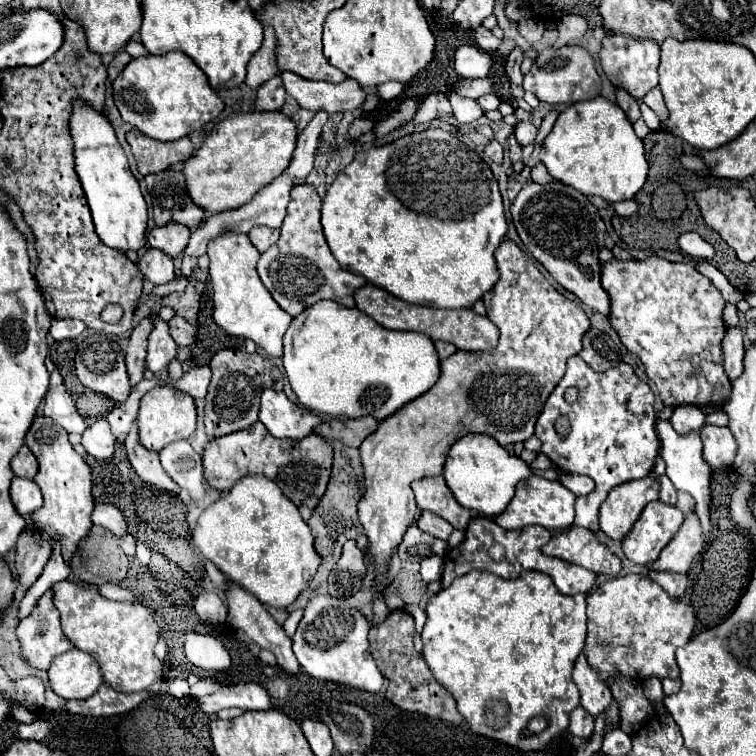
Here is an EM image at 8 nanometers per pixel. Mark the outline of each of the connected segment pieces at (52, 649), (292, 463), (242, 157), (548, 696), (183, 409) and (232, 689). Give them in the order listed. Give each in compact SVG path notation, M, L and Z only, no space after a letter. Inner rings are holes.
M47 591L17 627L23 657L37 669L47 669L55 655L61 655L73 647L61 631L59 611L53 607L51 597L51 591Z
M259 421L251 429L211 439L203 449L203 471L207 483L213 489L229 491L233 483L239 481L243 475L263 475L275 481L297 507L305 505L309 509L317 507L327 489L331 477L331 463L333 447L321 435L311 433L301 441L275 439L269 435L269 431L265 431Z
M281 111L273 113L239 113L223 119L207 135L205 143L183 165L189 197L209 213L231 211L249 203L257 191L281 175L293 157L297 141L295 123Z
M471 571L467 575L461 575L461 579L455 579L451 583L451 587L443 589L441 593L433 595L431 601L427 603L427 623L421 631L421 641L423 641L423 657L425 657L425 663L427 667L431 669L433 677L447 689L451 691L451 695L455 697L457 701L457 707L459 707L459 713L465 717L465 721L469 723L471 731L477 733L477 735L483 735L483 737L489 737L489 739L495 739L495 741L501 741L501 743L507 743L511 747L517 747L521 751L539 751L539 749L545 749L557 735L561 735L567 725L569 725L569 713L579 705L579 691L577 691L577 685L573 683L571 679L571 673L573 673L573 665L575 665L575 659L577 655L581 653L583 649L583 643L585 643L585 633L587 633L587 627L585 627L585 595L577 593L577 595L563 595L557 591L557 587L553 585L553 579L545 573L533 573L533 571L527 571L523 575L519 575L517 579L513 581L507 581L507 579L501 579L489 571ZM535 715L543 715L549 725L543 733L539 735L533 735L533 733L527 733L527 723L535 717Z
M171 385L153 387L149 393L141 397L139 413L137 413L137 427L139 427L139 441L149 451L161 451L173 441L187 439L197 427L197 409L195 401L189 395L173 389Z
M239 683L239 685L229 685L223 687L221 691L203 697L197 701L201 711L215 715L217 711L225 707L241 707L241 709L271 709L271 697L263 687L257 683Z

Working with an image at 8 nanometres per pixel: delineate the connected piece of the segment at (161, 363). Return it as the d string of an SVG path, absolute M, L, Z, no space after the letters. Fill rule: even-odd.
M153 315L153 321L155 321L155 329L149 335L149 347L147 347L145 365L153 375L159 375L175 359L177 345L169 335L167 323L161 321L157 315Z

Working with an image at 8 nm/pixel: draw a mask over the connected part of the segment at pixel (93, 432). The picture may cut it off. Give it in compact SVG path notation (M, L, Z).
M105 419L87 427L81 443L87 449L87 453L95 459L109 459L115 451L115 437L113 437L109 423Z

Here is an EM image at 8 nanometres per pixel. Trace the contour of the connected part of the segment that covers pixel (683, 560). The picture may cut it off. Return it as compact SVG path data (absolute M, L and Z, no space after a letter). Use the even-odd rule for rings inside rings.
M695 513L687 515L679 533L667 547L661 551L659 559L649 563L649 571L671 571L687 573L695 555L703 549L703 531Z

